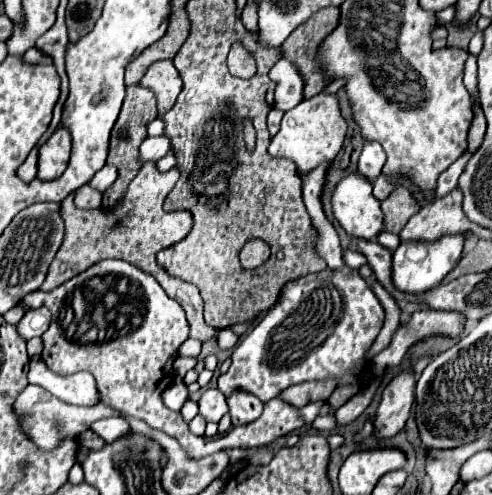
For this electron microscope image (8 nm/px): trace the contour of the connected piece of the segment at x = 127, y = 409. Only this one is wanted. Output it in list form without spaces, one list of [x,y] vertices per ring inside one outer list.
[[[100,261],[88,271],[82,271],[74,279],[52,289],[50,293],[34,291],[26,295],[22,307],[48,307],[52,311],[52,323],[42,335],[42,359],[54,373],[92,373],[102,403],[146,421],[152,429],[160,429],[172,435],[194,459],[212,455],[228,447],[264,447],[284,437],[286,433],[304,427],[300,411],[276,397],[272,399],[272,403],[264,403],[264,413],[256,421],[244,427],[232,427],[224,437],[204,439],[192,435],[182,415],[170,411],[162,403],[162,393],[174,377],[172,363],[178,357],[178,349],[188,339],[190,331],[184,309],[164,293],[164,289],[152,275],[126,261]]]

